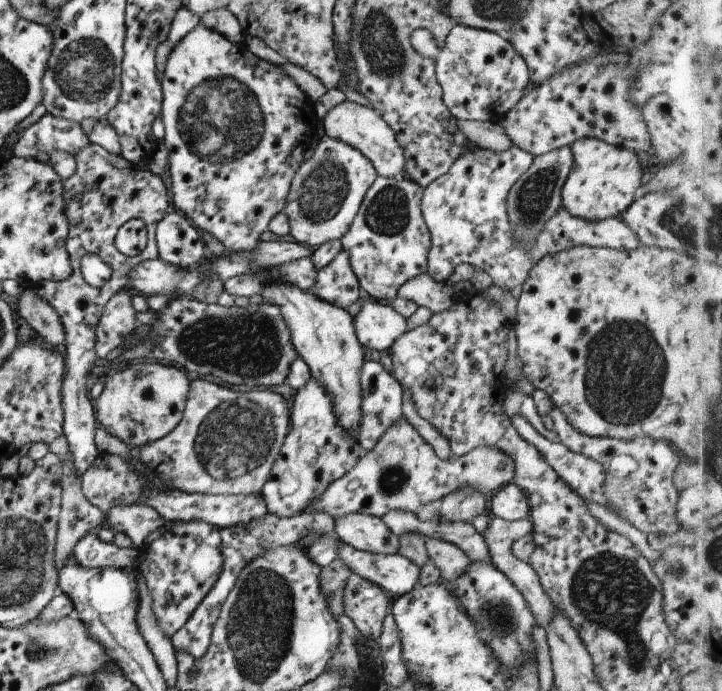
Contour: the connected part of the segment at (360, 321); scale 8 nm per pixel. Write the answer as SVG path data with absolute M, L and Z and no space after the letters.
M369 298L353 317L356 336L362 346L372 350L389 349L406 330L406 319L391 303Z

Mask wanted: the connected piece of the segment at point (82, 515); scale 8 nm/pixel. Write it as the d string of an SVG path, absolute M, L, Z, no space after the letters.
M62 434L56 437L49 444L49 452L60 456L62 460L61 465L61 480L62 485L62 504L60 508L60 516L58 516L58 532L56 534L56 546L54 546L54 566L60 574L60 570L66 566L68 558L73 552L74 546L82 536L92 532L94 528L98 526L105 525L106 523L106 513L102 512L100 508L92 506L84 493L81 492L81 479L78 478L78 472L74 468L74 458L72 458L72 452L70 452L70 446L67 442L67 438Z

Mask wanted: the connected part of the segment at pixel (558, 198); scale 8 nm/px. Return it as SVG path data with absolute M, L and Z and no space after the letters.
M560 147L546 154L533 157L533 163L510 188L507 196L507 213L512 226L512 240L520 248L528 248L536 242L544 226L562 208L562 187L572 170L573 152L571 147Z

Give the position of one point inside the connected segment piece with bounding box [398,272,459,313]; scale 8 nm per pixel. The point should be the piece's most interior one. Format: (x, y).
(423, 290)

